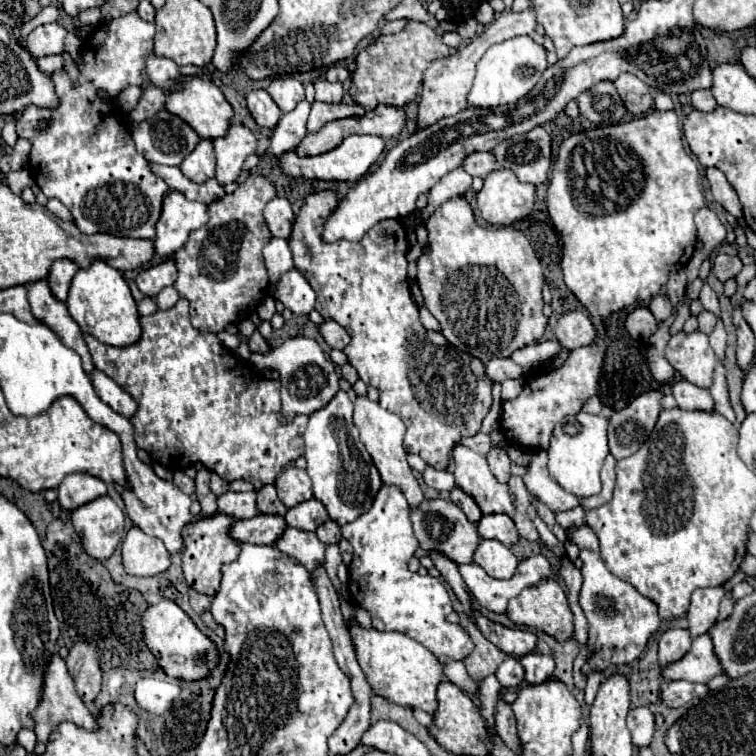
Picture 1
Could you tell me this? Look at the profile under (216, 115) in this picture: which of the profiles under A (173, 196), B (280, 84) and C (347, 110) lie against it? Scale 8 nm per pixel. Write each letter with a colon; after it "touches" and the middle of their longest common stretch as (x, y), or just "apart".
A: apart
B: apart
C: apart

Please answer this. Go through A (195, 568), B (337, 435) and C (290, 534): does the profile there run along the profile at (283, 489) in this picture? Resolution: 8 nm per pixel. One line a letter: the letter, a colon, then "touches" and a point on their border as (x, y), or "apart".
A: apart
B: touches (310, 481)
C: apart

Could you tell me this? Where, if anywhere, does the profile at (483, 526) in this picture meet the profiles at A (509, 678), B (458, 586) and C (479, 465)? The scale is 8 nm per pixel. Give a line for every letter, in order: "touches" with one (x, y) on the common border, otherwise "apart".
A: apart
B: apart
C: touches (499, 513)

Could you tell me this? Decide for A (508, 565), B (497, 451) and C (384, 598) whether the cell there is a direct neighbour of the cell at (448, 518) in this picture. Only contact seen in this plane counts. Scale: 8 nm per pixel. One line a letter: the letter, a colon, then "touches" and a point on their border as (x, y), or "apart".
A: touches (474, 550)
B: apart
C: touches (412, 530)

